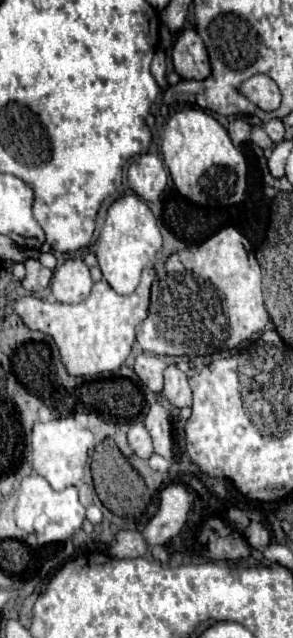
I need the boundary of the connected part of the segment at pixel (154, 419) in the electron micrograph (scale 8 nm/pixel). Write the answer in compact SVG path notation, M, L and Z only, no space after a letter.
M154 403L144 419L146 429L152 435L154 441L154 453L162 455L168 461L174 461L172 453L172 423L170 423L170 413L162 403Z

